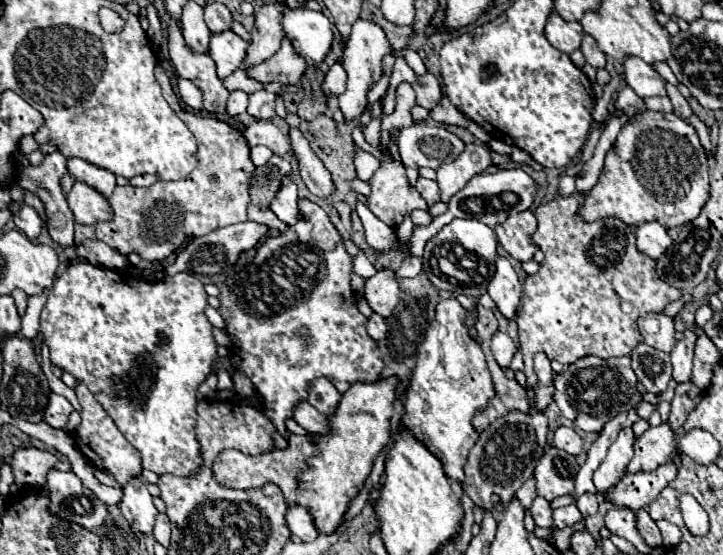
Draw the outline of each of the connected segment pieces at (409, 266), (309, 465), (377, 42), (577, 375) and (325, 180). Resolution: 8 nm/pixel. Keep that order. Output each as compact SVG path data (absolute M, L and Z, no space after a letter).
M410 254L403 261L400 269L395 271L396 278L413 278L423 270L422 258Z
M396 375L372 383L354 383L330 417L332 431L328 435L316 435L316 443L308 437L290 435L284 451L270 451L256 457L236 449L222 451L214 461L216 481L234 489L256 489L272 481L284 491L288 505L310 509L320 533L332 533L342 523L350 501L362 489L376 455L390 443L398 385L400 379Z
M358 19L358 21L352 25L352 33L350 33L350 39L348 39L346 51L344 51L344 69L346 69L348 81L346 81L346 91L338 95L338 107L340 107L342 115L344 115L344 123L356 121L356 119L366 111L366 105L368 105L368 91L372 89L372 85L376 83L376 79L378 79L378 75L380 75L380 61L382 61L382 57L388 55L388 53L402 55L416 75L424 75L424 73L426 73L424 61L420 59L420 55L418 55L414 49L392 51L392 49L390 49L390 43L386 41L384 31L382 31L376 23Z
M586 355L564 367L564 371L554 377L554 401L560 407L562 415L570 419L578 429L586 433L602 431L602 427L612 417L638 407L636 383L638 379L630 369L630 357L600 359Z
M290 129L290 141L292 141L292 149L298 157L298 163L300 163L300 175L306 183L306 187L326 199L334 193L334 181L332 181L332 175L330 171L324 167L324 163L314 155L314 151L310 149L308 141L304 139L304 135L300 135L300 131L296 129Z

